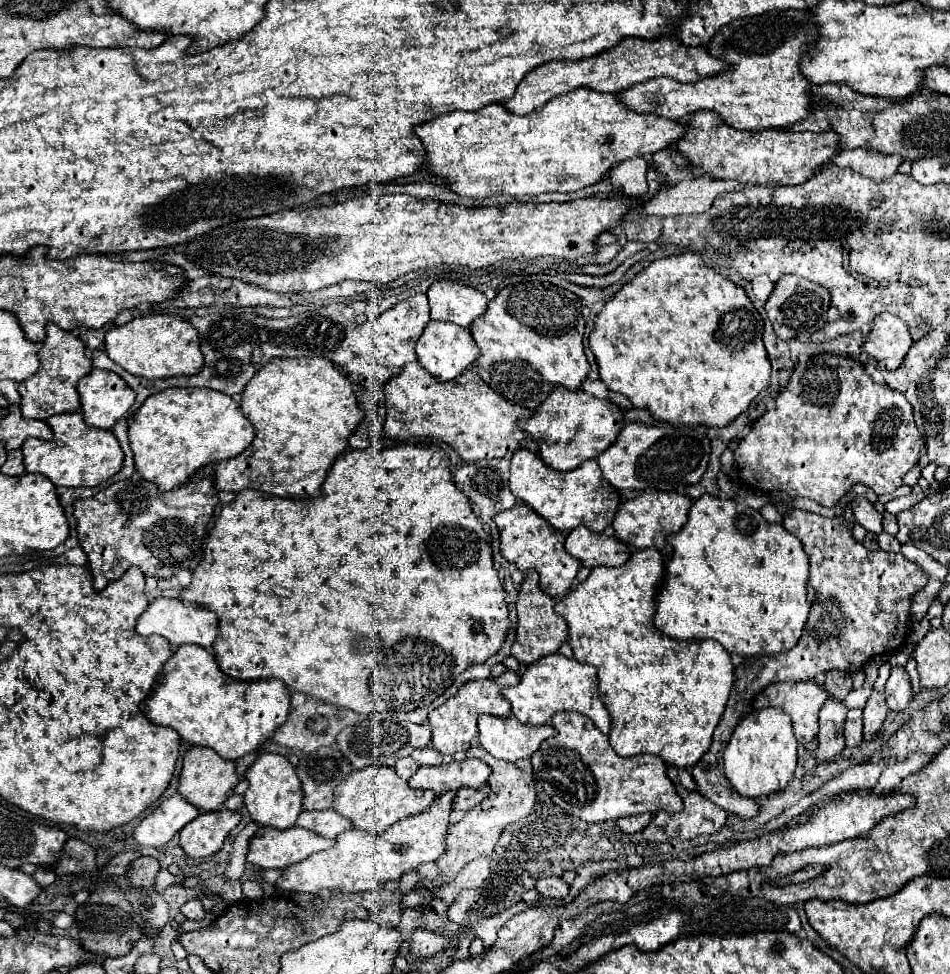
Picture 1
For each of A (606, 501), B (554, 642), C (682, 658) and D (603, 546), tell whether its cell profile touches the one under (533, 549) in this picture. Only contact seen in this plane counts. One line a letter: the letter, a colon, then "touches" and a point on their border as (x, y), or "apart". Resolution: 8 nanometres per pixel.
A: touches (542, 517)
B: touches (539, 584)
C: touches (565, 593)
D: touches (570, 554)

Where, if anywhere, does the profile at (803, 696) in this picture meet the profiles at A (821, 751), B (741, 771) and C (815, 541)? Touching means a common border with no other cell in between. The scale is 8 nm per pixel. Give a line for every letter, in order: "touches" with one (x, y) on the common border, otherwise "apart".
A: touches (818, 717)
B: touches (784, 713)
C: touches (774, 682)

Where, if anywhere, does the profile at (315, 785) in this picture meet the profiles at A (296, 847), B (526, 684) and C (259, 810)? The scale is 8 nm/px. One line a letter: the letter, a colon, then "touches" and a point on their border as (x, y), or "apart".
A: apart
B: apart
C: touches (301, 787)

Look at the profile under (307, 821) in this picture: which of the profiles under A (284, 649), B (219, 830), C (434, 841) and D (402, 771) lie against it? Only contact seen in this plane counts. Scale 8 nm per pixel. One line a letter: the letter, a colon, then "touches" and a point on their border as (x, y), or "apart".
A: apart
B: apart
C: touches (341, 832)
D: apart

